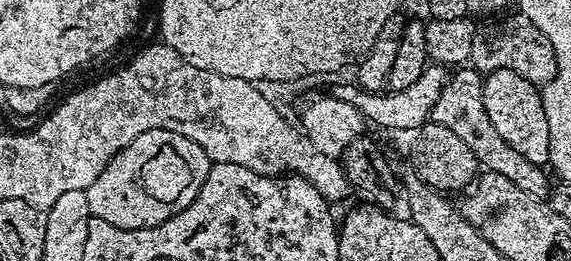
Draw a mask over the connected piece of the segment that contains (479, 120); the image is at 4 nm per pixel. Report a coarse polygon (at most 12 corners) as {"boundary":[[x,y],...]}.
{"boundary":[[460,67],[430,120],[454,131],[487,172],[537,199],[545,170],[507,145],[482,103],[484,77]]}

